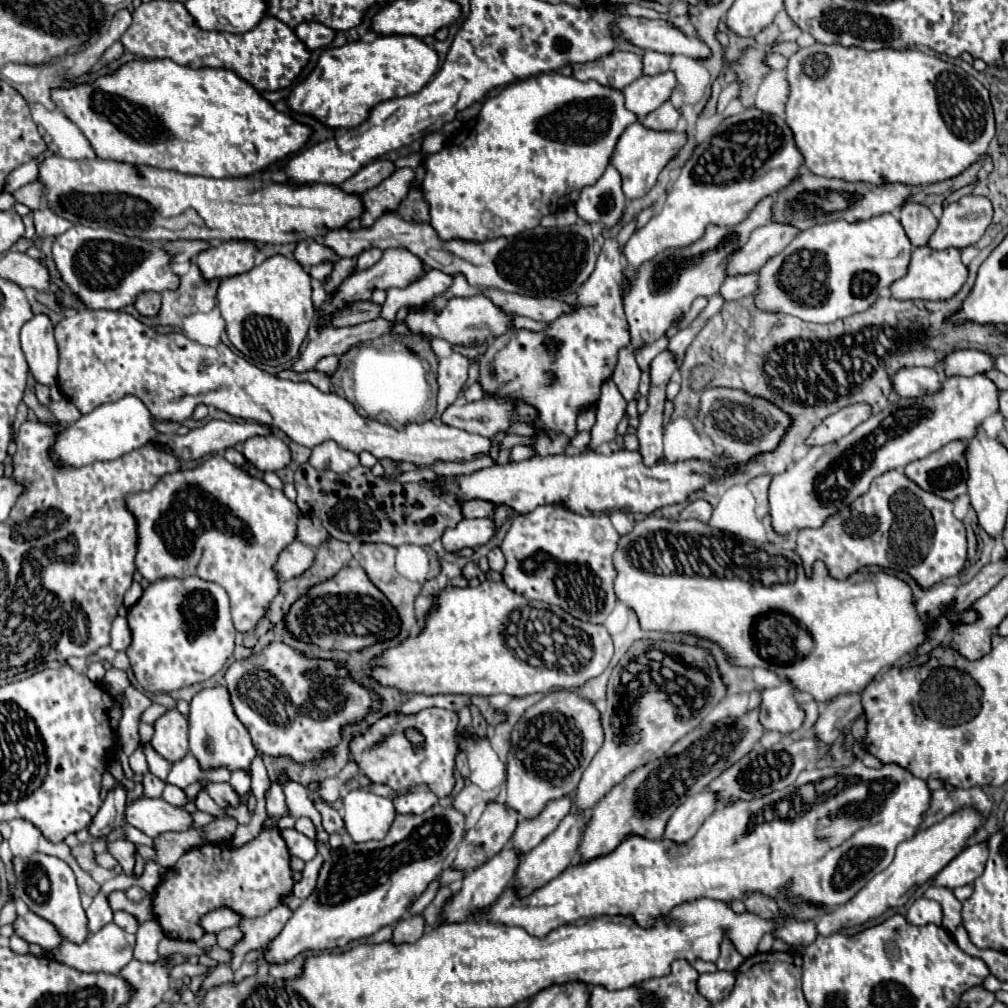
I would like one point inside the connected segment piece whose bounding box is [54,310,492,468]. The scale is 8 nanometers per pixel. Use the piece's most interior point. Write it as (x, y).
(103, 355)

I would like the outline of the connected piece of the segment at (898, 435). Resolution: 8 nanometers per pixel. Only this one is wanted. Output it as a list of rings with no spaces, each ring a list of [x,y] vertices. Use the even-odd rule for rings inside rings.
[[[976,374],[972,378],[946,378],[942,382],[942,390],[932,396],[902,398],[896,404],[888,404],[882,412],[856,426],[848,436],[832,444],[810,448],[810,452],[800,462],[792,464],[786,472],[772,478],[772,528],[778,534],[786,536],[800,528],[824,526],[830,516],[848,508],[856,498],[866,494],[870,482],[876,476],[896,468],[902,470],[906,464],[930,456],[948,442],[970,440],[976,434],[976,426],[996,410],[998,390],[994,382],[982,374]]]

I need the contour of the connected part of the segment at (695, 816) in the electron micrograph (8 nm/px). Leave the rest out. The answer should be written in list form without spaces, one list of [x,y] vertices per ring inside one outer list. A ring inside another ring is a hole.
[[[708,790],[690,796],[678,810],[672,814],[672,818],[666,824],[664,840],[676,840],[676,844],[688,842],[700,828],[700,824],[714,812],[716,808],[716,796]]]

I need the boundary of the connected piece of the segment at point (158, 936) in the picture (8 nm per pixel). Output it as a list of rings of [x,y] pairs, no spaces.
[[[156,920],[140,924],[140,928],[136,932],[134,958],[140,962],[156,962],[156,958],[158,958],[157,946],[164,937],[162,928]]]

